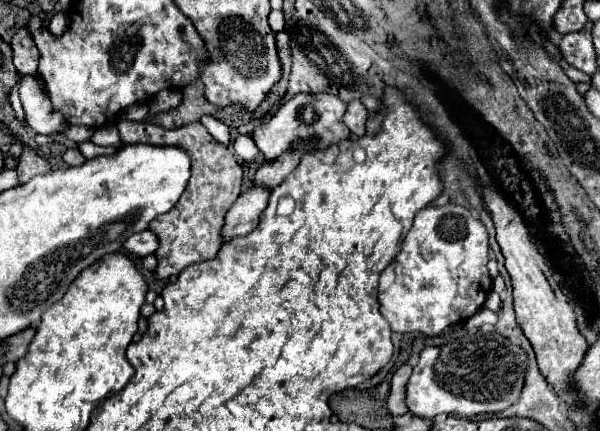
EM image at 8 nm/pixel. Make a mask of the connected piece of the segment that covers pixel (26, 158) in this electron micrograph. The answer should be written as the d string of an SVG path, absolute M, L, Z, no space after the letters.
M27 143L23 145L23 153L19 157L19 165L17 165L17 173L19 173L19 181L27 183L29 179L33 179L35 175L47 173L51 169L49 161L45 157L41 157L33 147L29 147Z

